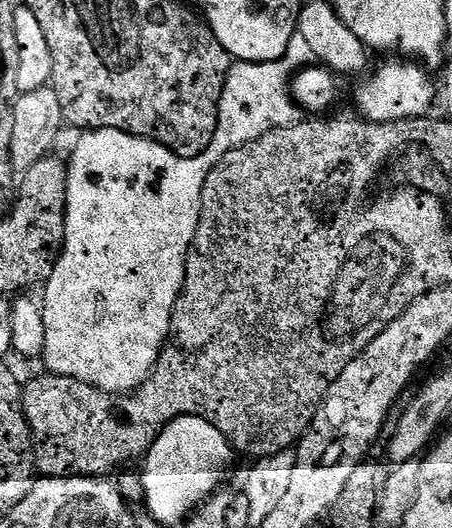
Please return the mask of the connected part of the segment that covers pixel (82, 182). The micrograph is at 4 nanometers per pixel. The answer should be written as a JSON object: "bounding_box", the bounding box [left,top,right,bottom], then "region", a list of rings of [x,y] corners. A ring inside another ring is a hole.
{"bounding_box":[42,31,313,395],"region":[[[298,31],[290,39],[286,55],[277,59],[277,61],[242,61],[233,64],[222,91],[216,134],[210,143],[210,147],[206,147],[206,151],[202,151],[196,157],[181,157],[171,153],[170,150],[158,143],[148,141],[144,137],[135,137],[129,133],[123,133],[117,129],[93,129],[81,132],[77,136],[80,138],[77,139],[76,146],[72,149],[72,158],[67,158],[66,161],[68,186],[66,187],[66,215],[64,216],[64,248],[60,250],[60,257],[56,260],[54,271],[42,289],[42,292],[44,292],[42,308],[44,311],[44,326],[46,327],[46,343],[44,344],[42,362],[44,361],[45,367],[48,368],[45,370],[49,374],[78,379],[82,383],[92,385],[95,389],[103,389],[104,392],[113,395],[131,394],[144,384],[144,381],[152,374],[152,369],[160,357],[160,350],[164,348],[164,343],[168,340],[168,335],[172,331],[172,312],[184,286],[186,259],[194,235],[198,231],[200,200],[210,171],[216,168],[216,164],[230,150],[237,149],[239,145],[245,145],[262,135],[266,135],[271,129],[285,129],[286,126],[297,120],[298,106],[292,99],[290,82],[295,74],[299,73],[301,69],[311,66],[313,61],[310,46],[306,43],[306,39],[302,39],[302,35]]]}

